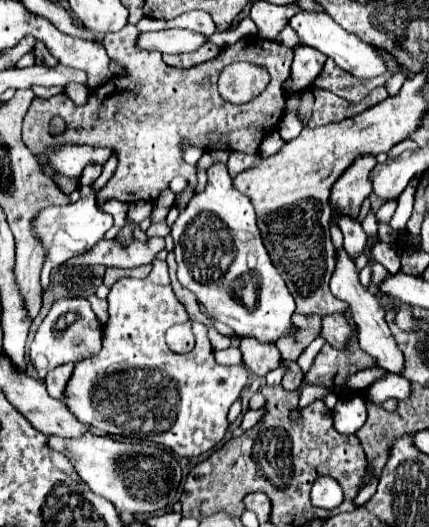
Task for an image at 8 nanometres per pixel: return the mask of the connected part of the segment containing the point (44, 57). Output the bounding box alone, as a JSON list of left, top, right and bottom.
[34,42,58,66]

